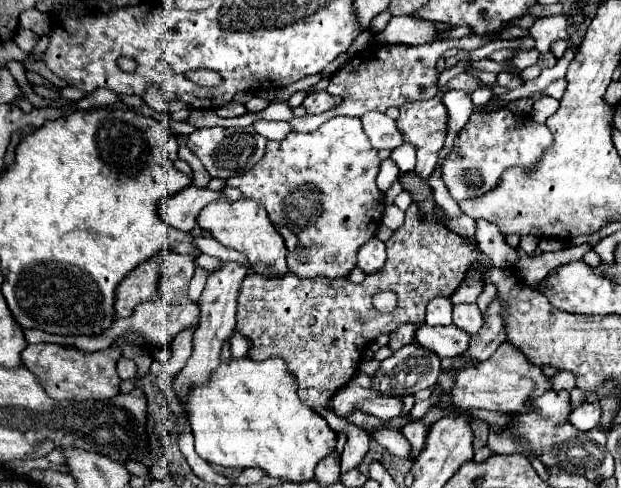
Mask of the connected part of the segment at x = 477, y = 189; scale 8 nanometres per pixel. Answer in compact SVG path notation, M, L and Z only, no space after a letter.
M507 108L491 110L491 112L473 112L469 122L461 128L455 138L453 150L441 164L441 178L449 190L449 194L459 202L475 196L485 196L499 184L499 176L507 168L527 168L533 172L539 166L539 160L551 148L553 136L543 126L537 124L531 116L513 114Z

